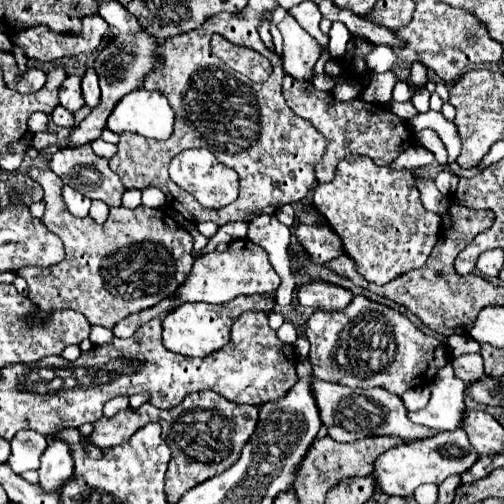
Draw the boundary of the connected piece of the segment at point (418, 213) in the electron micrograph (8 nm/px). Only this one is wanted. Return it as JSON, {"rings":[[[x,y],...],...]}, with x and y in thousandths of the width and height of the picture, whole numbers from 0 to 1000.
{"rings":[[[724,306],[685,310],[665,337],[665,353],[621,377],[621,409],[673,464],[708,540],[748,567],[835,532],[871,472],[875,437],[839,413],[823,373],[823,341],[744,329]]]}

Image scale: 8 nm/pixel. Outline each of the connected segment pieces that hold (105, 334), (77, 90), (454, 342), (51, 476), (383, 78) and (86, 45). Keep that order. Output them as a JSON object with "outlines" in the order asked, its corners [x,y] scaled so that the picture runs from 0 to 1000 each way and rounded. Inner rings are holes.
{"outlines":[[[[181,647],[181,659],[177,659],[177,675],[185,687],[200,687],[208,679],[216,679],[224,667],[220,667],[220,655],[216,651],[204,651],[204,647]]],[[[133,151],[133,159],[125,159],[117,175],[117,206],[137,222],[153,222],[161,210],[169,210],[157,151]]],[[[891,667],[887,675],[887,694],[895,698],[895,710],[931,702],[931,698],[950,698],[950,679],[942,679],[935,667]]],[[[109,869],[105,877],[97,877],[93,893],[81,905],[81,929],[77,929],[77,964],[85,972],[109,976],[125,964],[129,952],[137,952],[145,940],[145,909],[141,909],[141,893],[137,881]]],[[[782,143],[740,145],[730,173],[722,179],[718,198],[730,204],[762,206],[776,198],[772,187],[788,165]]],[[[185,28],[165,36],[157,67],[109,67],[93,52],[65,52],[38,67],[42,87],[58,115],[73,123],[105,123],[117,115],[145,115],[153,107],[185,107],[212,63],[212,44]]]]}

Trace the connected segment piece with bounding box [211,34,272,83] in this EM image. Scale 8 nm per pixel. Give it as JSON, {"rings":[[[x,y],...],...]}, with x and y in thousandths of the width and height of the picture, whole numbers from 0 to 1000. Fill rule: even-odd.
{"rings":[[[435,67],[419,75],[419,95],[458,139],[486,147],[498,163],[526,163],[540,145],[540,131],[530,131],[530,119],[518,107],[494,95],[466,91]]]}

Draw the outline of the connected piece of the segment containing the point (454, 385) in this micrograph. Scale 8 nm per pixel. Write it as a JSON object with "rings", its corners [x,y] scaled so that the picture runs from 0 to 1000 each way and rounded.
{"rings":[[[883,722],[867,742],[863,754],[851,762],[855,794],[831,817],[808,817],[808,829],[823,841],[879,853],[903,853],[915,845],[915,829],[923,817],[919,774],[923,762],[899,742],[895,722]]]}

